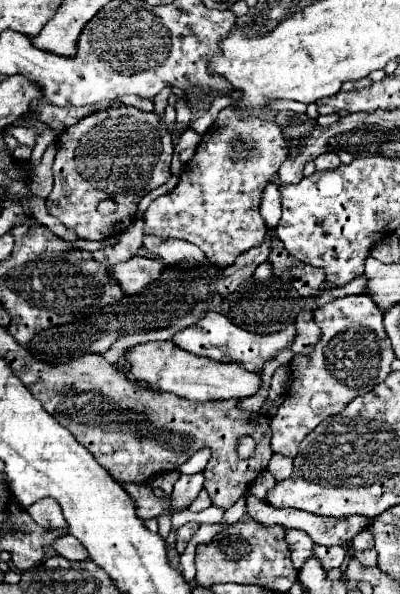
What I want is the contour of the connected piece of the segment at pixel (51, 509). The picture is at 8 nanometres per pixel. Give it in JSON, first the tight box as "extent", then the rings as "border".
{"extent":[26,499,66,529],"border":[[[42,499],[36,501],[34,505],[30,505],[26,509],[30,513],[30,517],[42,525],[44,529],[62,529],[66,527],[66,521],[62,517],[62,509],[58,507],[58,503],[54,499]]]}

